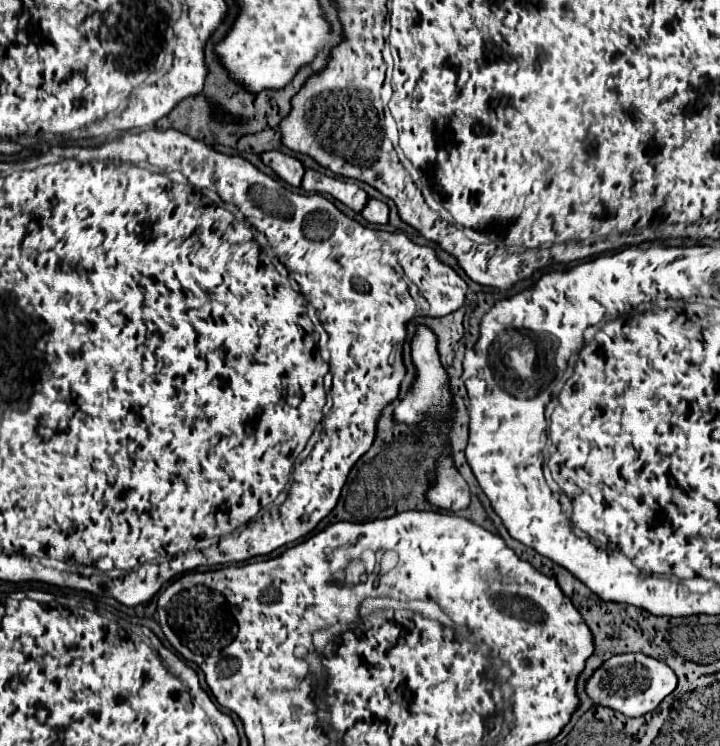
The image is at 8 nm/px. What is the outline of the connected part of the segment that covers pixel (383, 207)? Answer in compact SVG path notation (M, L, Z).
M371 198L371 200L367 202L367 206L363 208L361 216L363 216L369 224L387 224L387 220L389 220L389 208L387 208L387 204Z

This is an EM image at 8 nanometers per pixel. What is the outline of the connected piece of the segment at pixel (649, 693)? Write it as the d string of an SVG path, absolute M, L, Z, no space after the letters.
M619 654L609 658L587 682L587 692L595 700L595 704L609 706L625 716L643 716L647 712L653 712L663 698L667 698L677 688L677 676L675 672L655 658L649 658L645 654Z

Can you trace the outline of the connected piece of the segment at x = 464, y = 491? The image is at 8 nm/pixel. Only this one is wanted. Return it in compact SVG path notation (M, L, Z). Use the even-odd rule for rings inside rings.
M443 456L437 462L437 482L429 488L427 500L439 508L457 512L469 506L469 486L457 472L451 456Z

